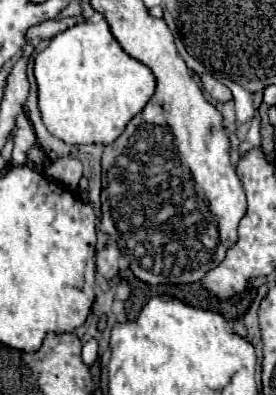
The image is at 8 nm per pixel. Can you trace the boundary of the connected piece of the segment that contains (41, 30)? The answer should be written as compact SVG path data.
M72 16L72 18L62 18L62 20L44 20L32 28L26 30L26 38L28 40L34 40L34 38L40 38L40 40L50 40L54 38L56 34L64 32L66 28L78 24L78 22L84 22L86 18L84 16Z

